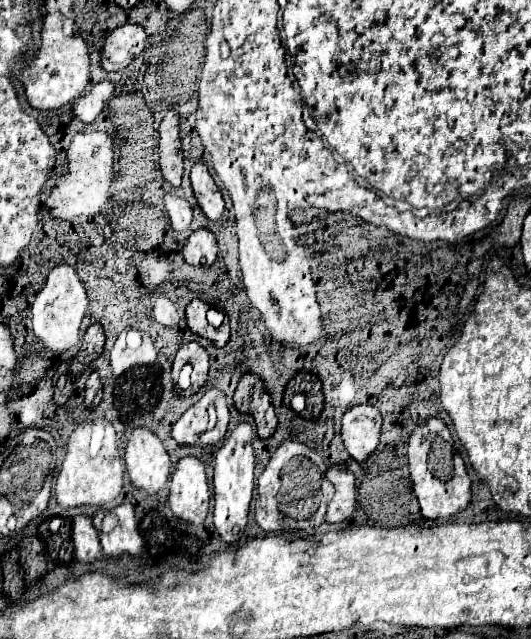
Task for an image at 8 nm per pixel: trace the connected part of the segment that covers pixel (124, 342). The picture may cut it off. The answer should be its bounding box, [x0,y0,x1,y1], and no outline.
[111,330,157,376]

